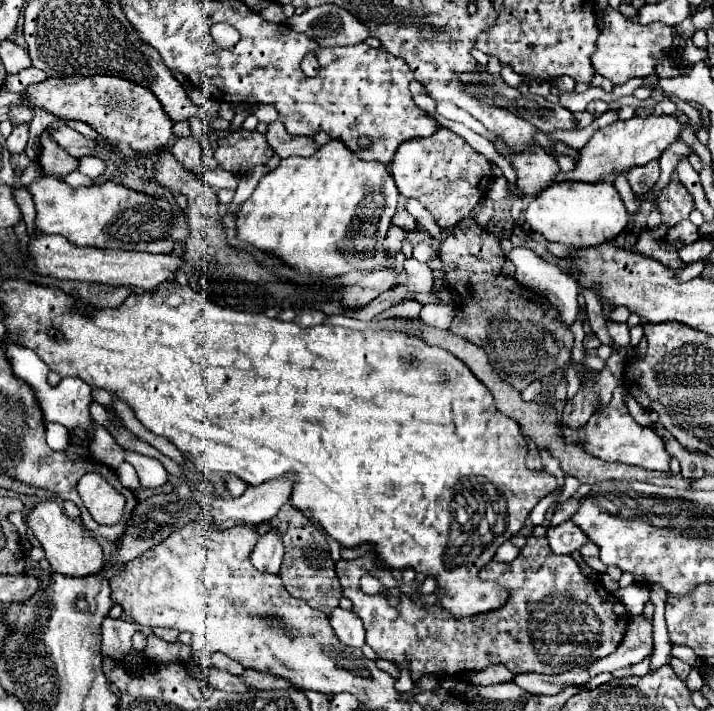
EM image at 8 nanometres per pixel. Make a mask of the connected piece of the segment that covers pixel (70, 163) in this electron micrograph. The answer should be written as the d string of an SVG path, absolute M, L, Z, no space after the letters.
M44 130L40 136L40 152L38 152L38 164L42 168L42 174L56 176L64 180L70 172L78 168L78 158L70 156L64 148L56 144L56 140Z

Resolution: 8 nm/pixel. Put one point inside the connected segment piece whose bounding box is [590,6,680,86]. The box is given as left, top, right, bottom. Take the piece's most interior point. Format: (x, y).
(624, 50)

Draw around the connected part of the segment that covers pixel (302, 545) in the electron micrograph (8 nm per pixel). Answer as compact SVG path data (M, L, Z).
M284 504L272 520L260 522L256 526L256 534L262 536L262 534L270 532L270 528L280 530L278 534L282 536L284 562L282 562L280 574L282 574L286 590L294 598L302 598L304 602L308 602L312 608L316 608L324 614L330 614L338 606L338 600L342 598L342 586L338 584L334 560L330 558L330 548L326 544L326 534L322 530L318 530L310 518L306 518L302 512L298 512L290 504Z

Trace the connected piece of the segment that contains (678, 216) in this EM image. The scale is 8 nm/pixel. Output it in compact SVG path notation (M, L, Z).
M670 180L670 184L656 194L654 202L658 204L662 224L668 228L686 220L694 208L692 194L678 180Z

